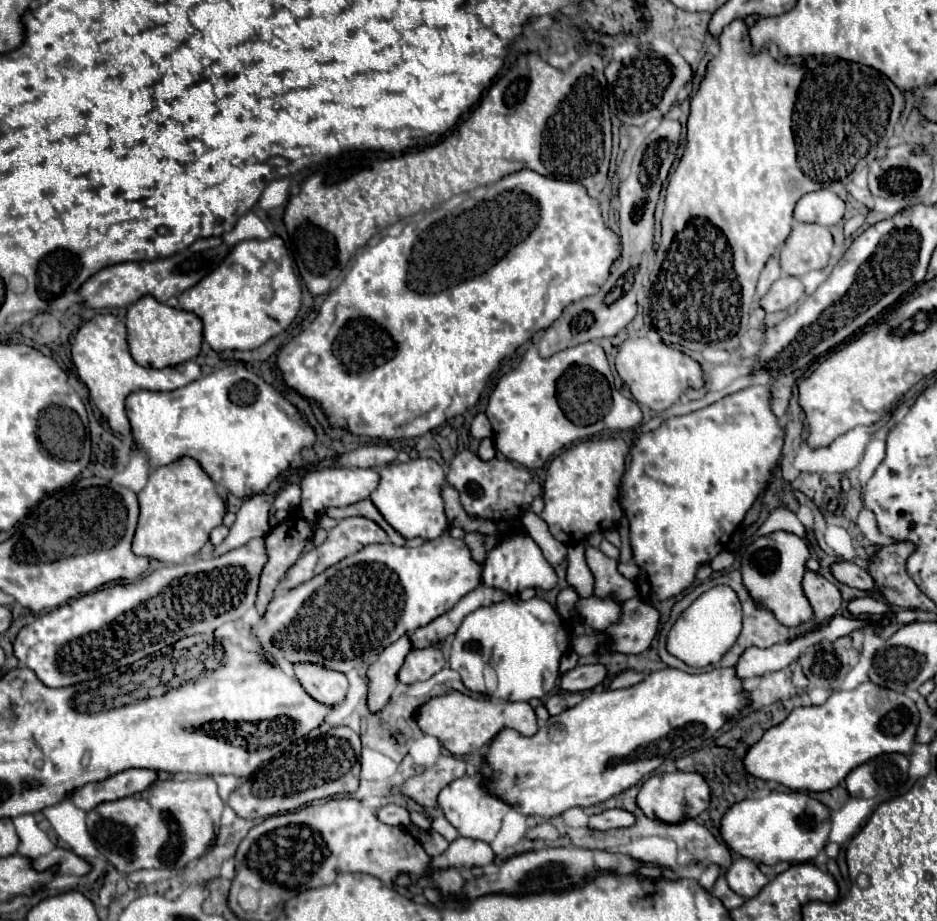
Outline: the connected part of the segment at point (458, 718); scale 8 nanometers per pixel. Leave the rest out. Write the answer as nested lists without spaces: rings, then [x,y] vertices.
[[[452,691],[440,697],[432,697],[424,705],[416,709],[416,725],[422,733],[436,737],[442,747],[446,747],[452,755],[460,757],[474,749],[486,747],[492,737],[504,729],[516,729],[522,735],[534,735],[538,731],[534,709],[528,703],[514,703],[514,701],[492,701],[492,699],[474,699],[460,691]]]

